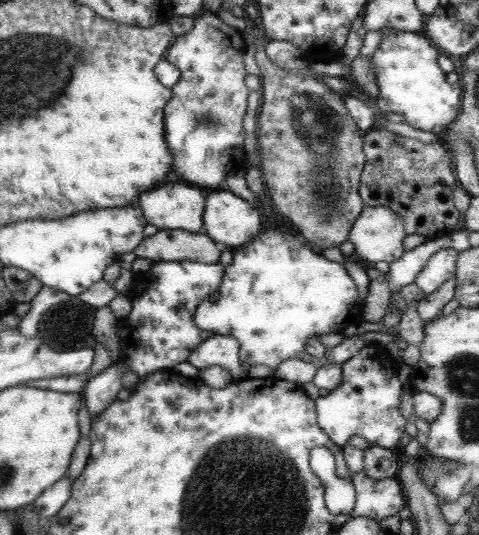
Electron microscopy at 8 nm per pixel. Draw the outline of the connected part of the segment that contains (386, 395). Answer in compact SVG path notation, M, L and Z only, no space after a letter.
M364 345L358 353L341 363L342 381L326 396L318 396L315 403L316 425L328 439L339 448L352 435L360 435L369 445L384 449L399 450L398 440L404 435L406 420L400 414L398 397L402 393L400 381L396 378L399 365L394 362L382 345Z

